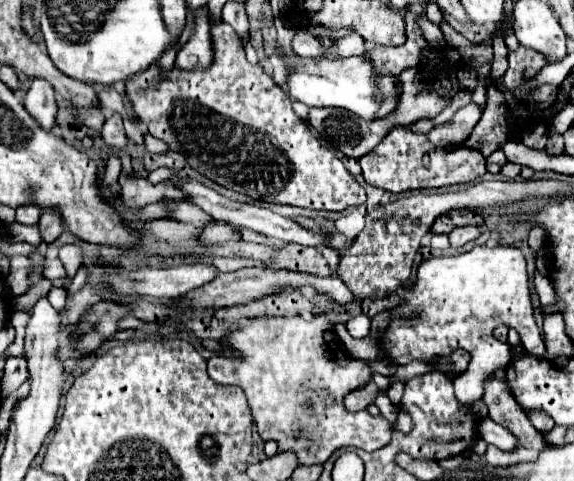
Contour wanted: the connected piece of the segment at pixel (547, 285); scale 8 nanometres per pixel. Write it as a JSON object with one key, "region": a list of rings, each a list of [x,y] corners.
{"region":[[[535,272],[534,284],[540,303],[543,304],[543,306],[551,306],[551,304],[555,304],[555,292],[552,283],[548,278]]]}

